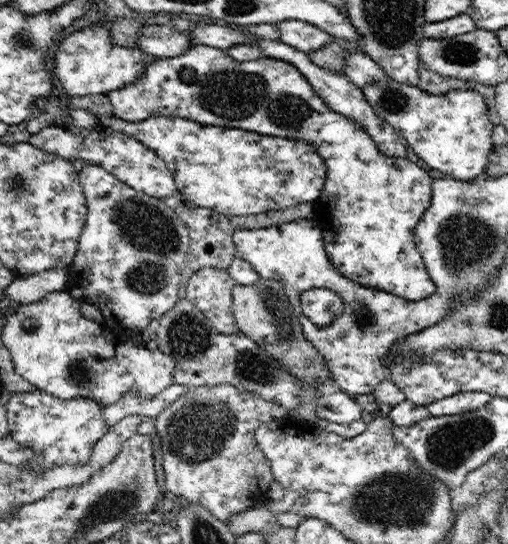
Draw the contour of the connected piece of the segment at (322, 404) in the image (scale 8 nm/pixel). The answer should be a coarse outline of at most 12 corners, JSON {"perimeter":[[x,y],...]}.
{"perimeter":[[346,392],[318,395],[318,417],[348,424],[361,418],[356,397]]}

